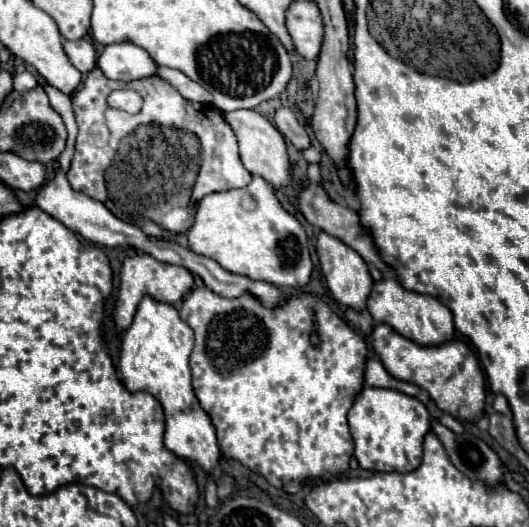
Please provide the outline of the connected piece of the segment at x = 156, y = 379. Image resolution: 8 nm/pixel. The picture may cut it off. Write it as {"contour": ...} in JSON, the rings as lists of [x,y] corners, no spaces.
{"contour":[[[144,296],[134,316],[134,322],[122,336],[117,368],[128,392],[148,392],[162,404],[166,416],[166,430],[164,430],[166,450],[170,450],[182,460],[200,466],[206,472],[206,504],[210,508],[216,508],[218,496],[216,496],[212,470],[220,462],[220,450],[218,450],[214,426],[192,390],[192,378],[188,366],[192,346],[194,346],[194,332],[180,318],[180,314],[170,304],[156,302],[150,296]]]}

